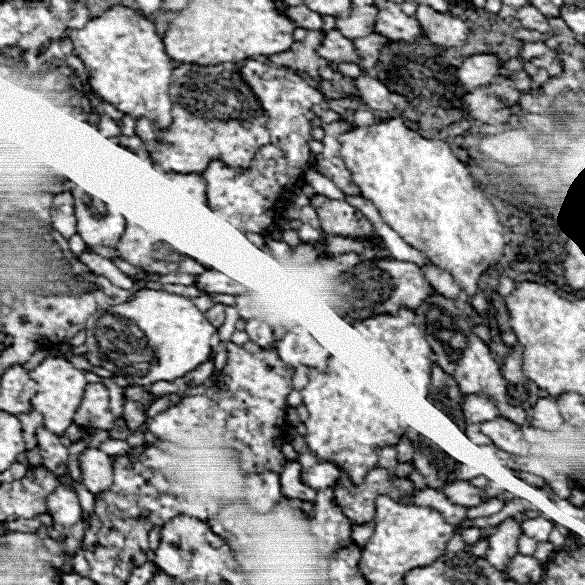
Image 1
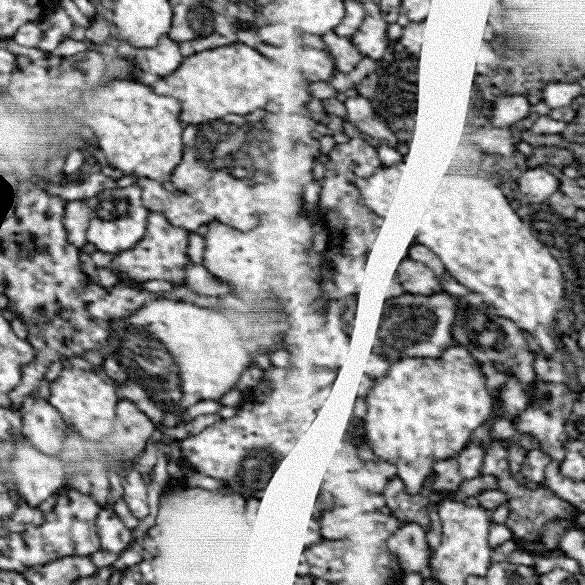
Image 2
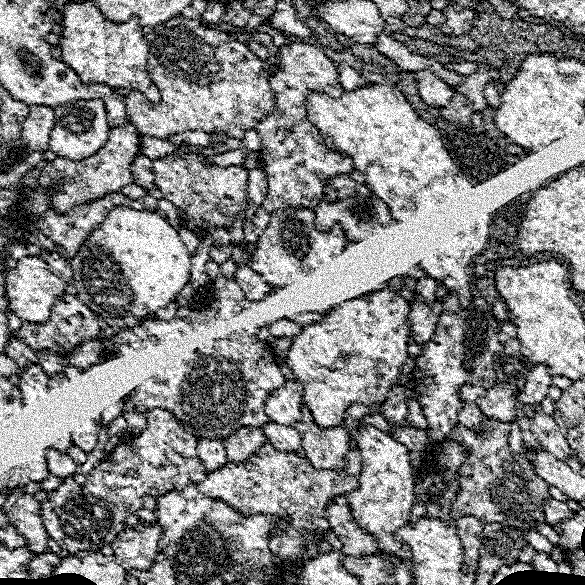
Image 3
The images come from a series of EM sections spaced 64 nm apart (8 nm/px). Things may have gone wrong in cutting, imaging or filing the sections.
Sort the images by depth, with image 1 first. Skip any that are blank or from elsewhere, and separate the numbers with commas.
1, 2, 3

